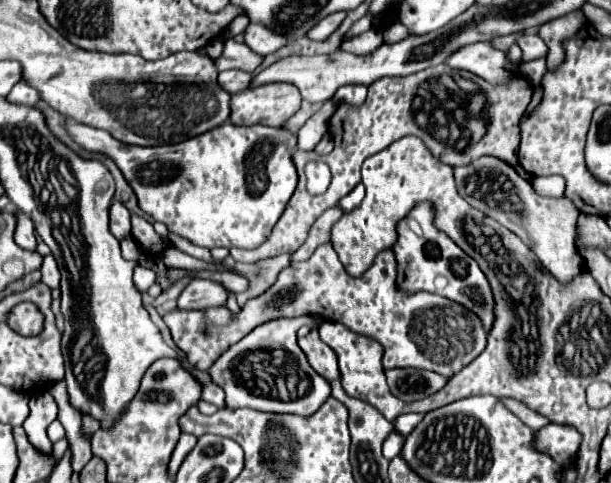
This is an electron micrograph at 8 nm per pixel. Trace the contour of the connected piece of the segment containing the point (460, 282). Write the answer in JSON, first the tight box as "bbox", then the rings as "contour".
{"bbox":[397,201,493,325],"contour":[[[429,201],[417,203],[397,225],[397,285],[405,291],[429,291],[443,295],[451,301],[461,303],[463,307],[477,313],[485,325],[493,325],[493,295],[487,283],[487,277],[479,265],[443,231],[435,227],[435,207]]]}

